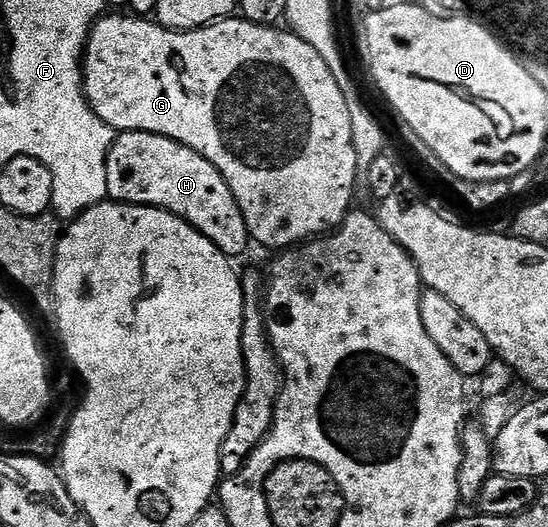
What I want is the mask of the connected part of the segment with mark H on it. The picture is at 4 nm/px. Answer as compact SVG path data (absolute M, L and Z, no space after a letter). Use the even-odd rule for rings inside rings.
M144 131L118 132L107 151L107 193L114 202L156 207L184 219L225 256L236 257L252 242L225 177L201 153L169 137Z

